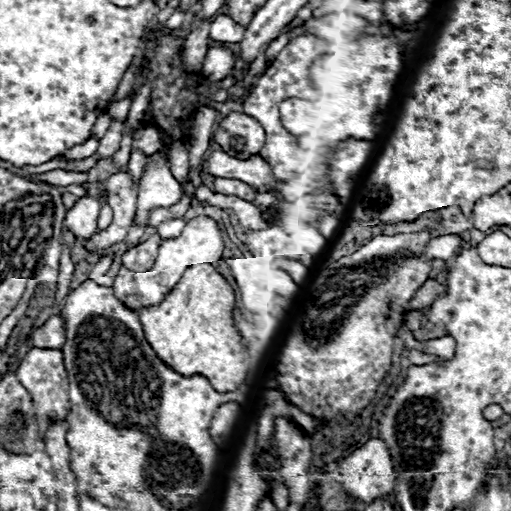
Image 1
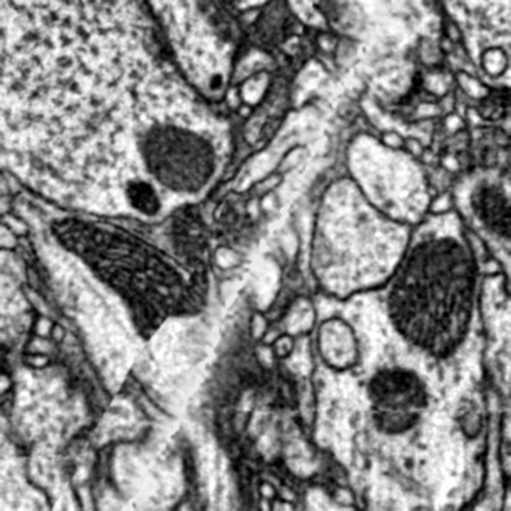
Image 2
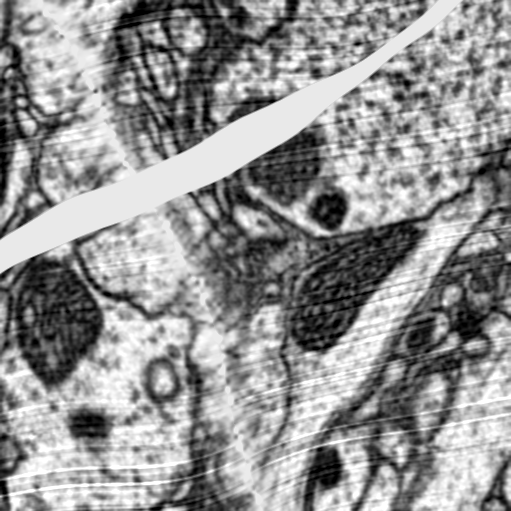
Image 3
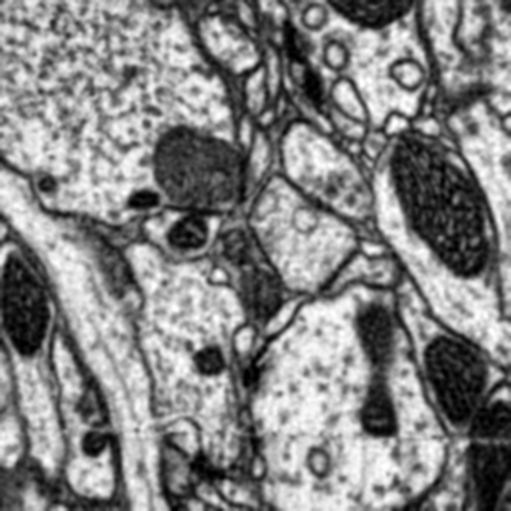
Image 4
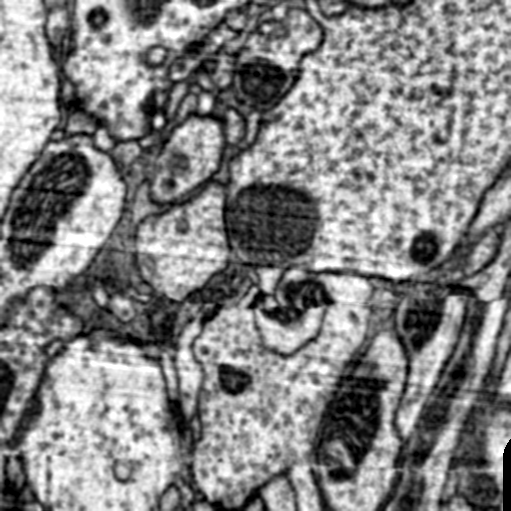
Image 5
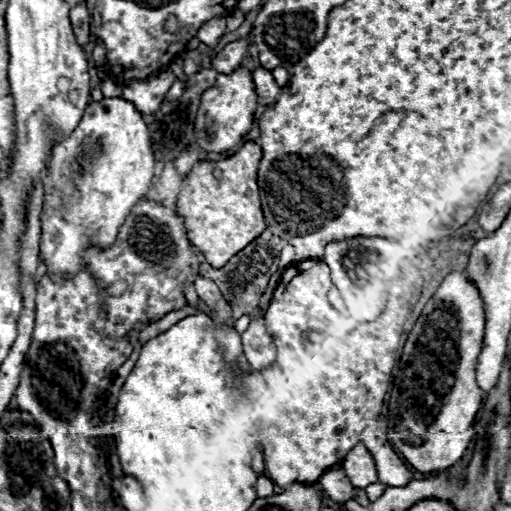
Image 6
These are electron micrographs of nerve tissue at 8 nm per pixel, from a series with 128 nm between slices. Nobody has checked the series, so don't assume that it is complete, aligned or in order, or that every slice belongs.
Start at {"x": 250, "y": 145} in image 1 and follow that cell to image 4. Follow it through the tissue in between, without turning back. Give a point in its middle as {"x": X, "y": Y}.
{"x": 255, "y": 90}

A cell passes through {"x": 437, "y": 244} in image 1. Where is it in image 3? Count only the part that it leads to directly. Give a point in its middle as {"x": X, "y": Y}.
{"x": 494, "y": 219}

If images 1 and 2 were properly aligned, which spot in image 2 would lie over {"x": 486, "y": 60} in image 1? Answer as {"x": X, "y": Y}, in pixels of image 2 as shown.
{"x": 11, "y": 55}

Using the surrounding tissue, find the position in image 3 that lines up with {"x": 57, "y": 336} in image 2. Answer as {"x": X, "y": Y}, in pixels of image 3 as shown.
{"x": 414, "y": 332}

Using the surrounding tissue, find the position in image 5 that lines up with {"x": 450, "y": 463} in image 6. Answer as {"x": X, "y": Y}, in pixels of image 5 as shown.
{"x": 377, "y": 499}

